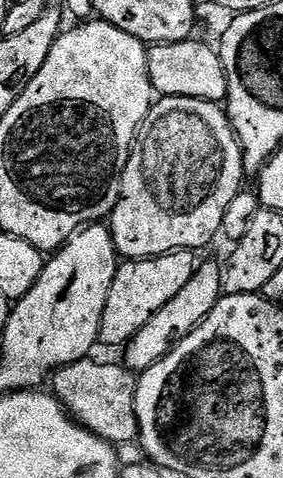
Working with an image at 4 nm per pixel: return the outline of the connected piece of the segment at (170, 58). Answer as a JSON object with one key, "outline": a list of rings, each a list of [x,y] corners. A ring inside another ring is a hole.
{"outline":[[[160,42],[146,51],[150,83],[157,95],[168,98],[200,98],[221,103],[227,94],[227,78],[217,49],[202,42]]]}

